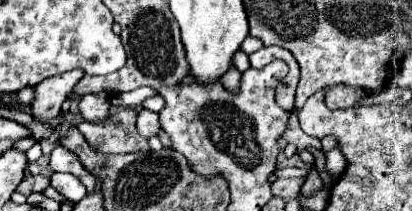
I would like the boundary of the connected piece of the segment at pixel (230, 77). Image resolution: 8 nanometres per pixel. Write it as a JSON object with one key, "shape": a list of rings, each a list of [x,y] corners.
{"shape":[[[231,68],[231,70],[221,78],[221,84],[227,88],[227,92],[237,94],[239,84],[241,84],[241,72],[239,72],[237,68]]]}

